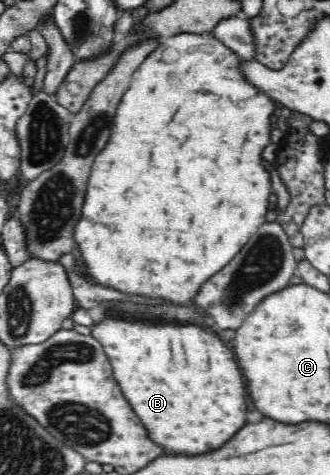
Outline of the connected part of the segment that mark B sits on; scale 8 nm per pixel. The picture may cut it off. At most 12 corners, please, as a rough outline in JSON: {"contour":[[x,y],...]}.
{"contour":[[204,325],[91,328],[152,441],[206,453],[246,423]]}

